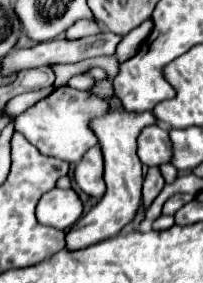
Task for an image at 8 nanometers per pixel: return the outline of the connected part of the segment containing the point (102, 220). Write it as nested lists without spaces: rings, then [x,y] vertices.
[[[109,110],[109,114],[105,114],[103,118],[97,118],[91,122],[93,132],[99,138],[99,144],[103,148],[103,158],[105,158],[105,184],[107,184],[107,192],[105,196],[91,208],[91,212],[87,212],[85,216],[81,216],[81,220],[77,220],[77,224],[73,224],[73,228],[67,232],[65,240],[67,240],[67,248],[69,250],[79,250],[79,248],[87,248],[91,244],[97,244],[101,240],[107,240],[111,236],[117,236],[125,224],[129,224],[139,208],[141,208],[141,190],[143,190],[143,164],[139,162],[135,150],[137,150],[137,134],[141,132],[143,126],[157,124],[157,118],[151,112],[143,112],[143,114],[131,114],[125,110]]]

